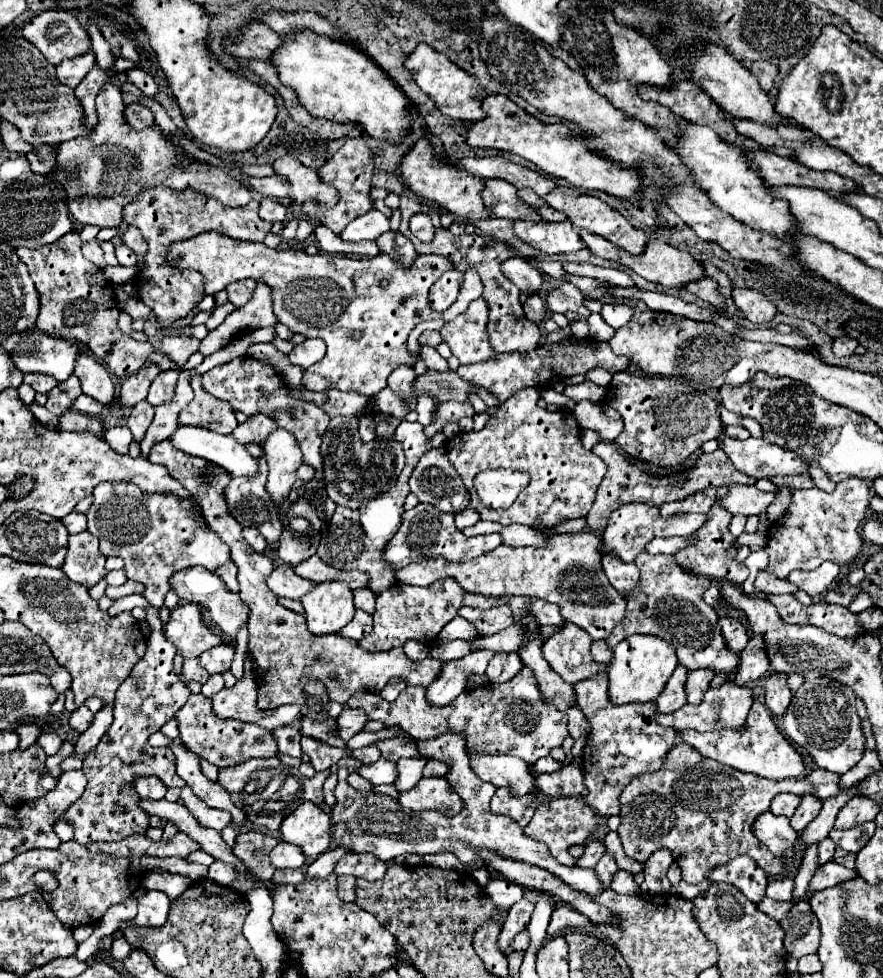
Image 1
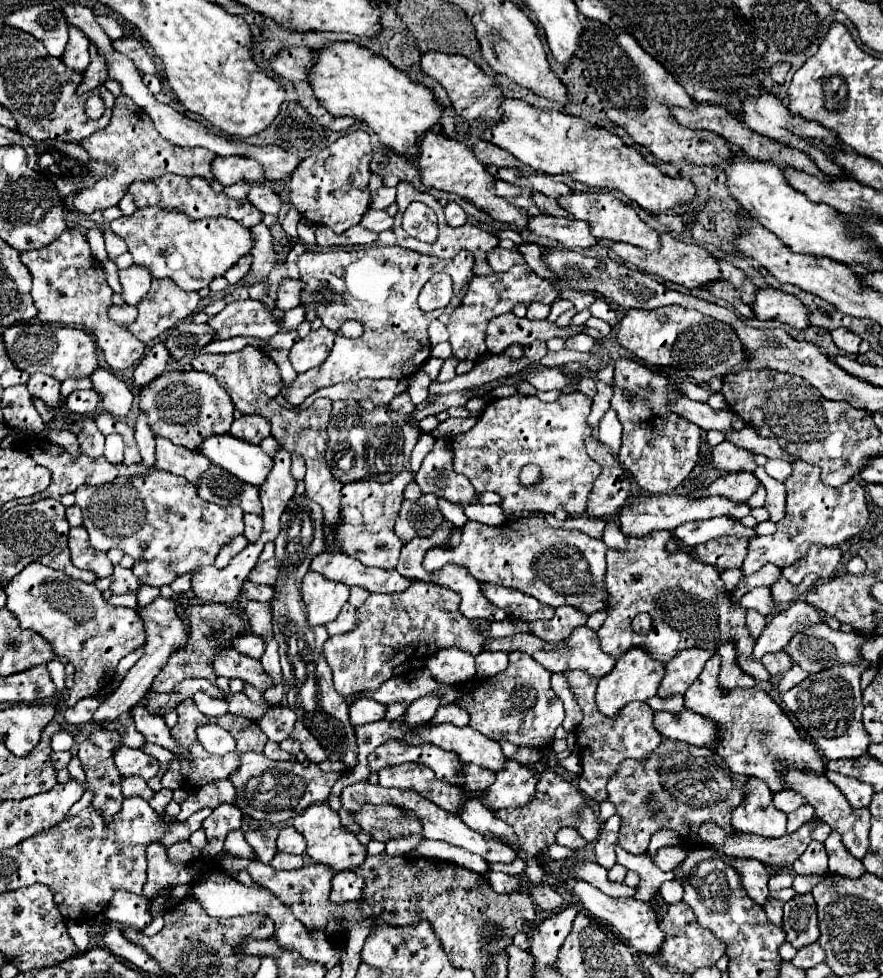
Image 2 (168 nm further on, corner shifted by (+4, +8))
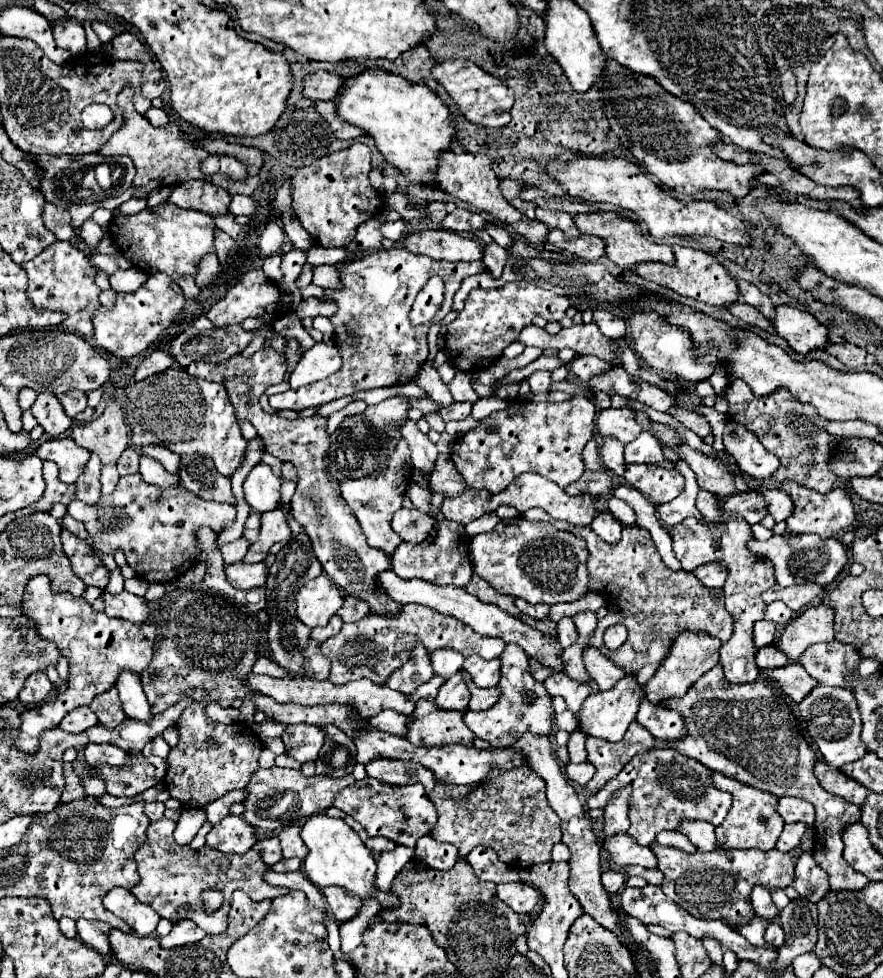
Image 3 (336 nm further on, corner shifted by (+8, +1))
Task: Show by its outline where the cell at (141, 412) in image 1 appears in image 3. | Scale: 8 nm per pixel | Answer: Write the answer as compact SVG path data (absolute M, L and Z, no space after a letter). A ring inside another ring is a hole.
M146 454L140 456L140 474L142 474L144 482L156 484L160 488L170 488L170 486L178 486L180 484L180 480L174 474L168 474L164 470L164 466L160 466L160 462L152 460Z

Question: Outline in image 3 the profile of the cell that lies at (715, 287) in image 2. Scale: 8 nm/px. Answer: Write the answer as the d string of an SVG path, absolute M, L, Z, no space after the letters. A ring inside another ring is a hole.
M734 302L734 304L730 304L728 306L728 312L732 314L732 316L736 316L736 318L740 318L742 322L746 322L746 324L750 324L750 326L756 326L756 328L762 328L762 330L766 330L766 332L774 332L772 330L772 324L770 324L770 320L768 318L764 318L760 312L756 312L752 306L748 306L748 304L742 304L742 302Z

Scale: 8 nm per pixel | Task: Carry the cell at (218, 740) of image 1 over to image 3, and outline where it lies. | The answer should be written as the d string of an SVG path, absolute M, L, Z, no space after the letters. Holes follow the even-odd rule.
M194 702L182 712L176 726L180 740L174 748L170 748L170 770L164 778L166 790L172 798L186 808L202 808L230 790L246 788L252 772L258 770L258 756L262 752L262 742L246 724L216 724L206 718L204 706ZM206 740L214 740L216 746L206 746Z

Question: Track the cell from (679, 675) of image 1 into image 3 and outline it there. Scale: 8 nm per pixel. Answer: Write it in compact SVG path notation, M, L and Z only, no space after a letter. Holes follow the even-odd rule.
M678 634L676 642L672 644L670 654L664 658L664 662L660 664L660 668L656 670L654 678L646 682L646 698L652 704L664 702L668 698L678 698L682 696L704 672L708 672L710 668L714 668L718 664L718 650L720 650L722 642L716 642L710 636L704 634Z

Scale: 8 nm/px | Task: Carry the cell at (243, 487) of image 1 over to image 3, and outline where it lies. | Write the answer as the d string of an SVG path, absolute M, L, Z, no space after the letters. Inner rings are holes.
M192 454L192 458L182 456L180 480L192 494L204 500L236 504L236 498L230 490L230 478L222 476L212 466L210 458L200 458L200 454Z

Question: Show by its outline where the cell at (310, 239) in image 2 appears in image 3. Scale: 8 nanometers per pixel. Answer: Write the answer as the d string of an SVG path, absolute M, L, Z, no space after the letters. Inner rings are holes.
M312 266L312 272L314 272L312 284L320 288L340 286L340 280L336 278L336 266Z

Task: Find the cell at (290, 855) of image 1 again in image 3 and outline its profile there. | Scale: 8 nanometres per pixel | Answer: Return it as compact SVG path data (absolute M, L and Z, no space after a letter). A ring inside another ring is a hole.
M288 826L280 832L280 846L282 846L282 858L300 858L308 854L306 844L300 838L300 826Z

